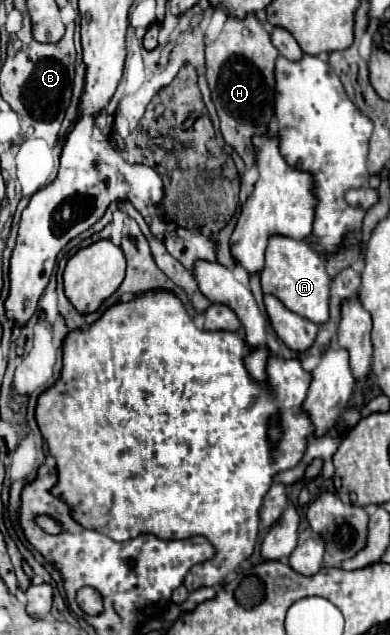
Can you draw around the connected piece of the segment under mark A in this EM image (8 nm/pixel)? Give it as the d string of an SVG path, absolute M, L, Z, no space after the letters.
M274 234L268 240L266 246L266 264L260 272L262 290L264 294L274 294L282 300L282 304L312 320L314 324L322 324L328 320L328 288L330 288L330 276L326 274L324 256L320 256L306 240L294 240L288 236Z

